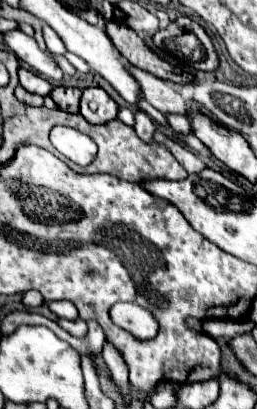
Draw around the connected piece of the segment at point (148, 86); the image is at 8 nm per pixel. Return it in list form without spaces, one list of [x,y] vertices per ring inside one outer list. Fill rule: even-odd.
[[[130,66],[130,72],[134,74],[134,78],[138,78],[138,86],[144,94],[144,98],[156,108],[160,110],[162,114],[168,114],[168,112],[178,112],[178,114],[188,114],[188,106],[184,104],[182,96],[178,90],[174,90],[172,84],[164,82],[162,78],[150,74],[150,72],[144,72],[136,66]]]

